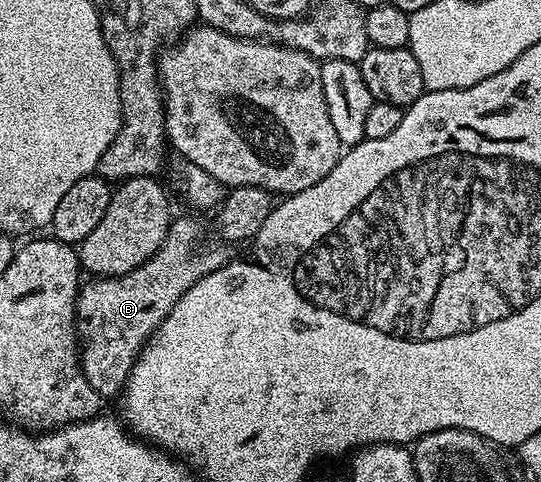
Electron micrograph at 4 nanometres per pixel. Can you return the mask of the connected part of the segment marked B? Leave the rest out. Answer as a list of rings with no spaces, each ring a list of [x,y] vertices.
[[[186,215],[183,219],[175,218],[166,234],[165,243],[151,259],[144,261],[144,265],[123,275],[90,277],[87,278],[87,283],[85,280],[79,286],[78,300],[74,306],[74,318],[78,333],[80,362],[83,373],[88,377],[88,385],[92,385],[92,389],[96,389],[98,395],[117,396],[121,392],[131,369],[134,368],[134,363],[138,360],[138,354],[168,317],[168,313],[172,313],[176,301],[180,301],[180,297],[184,297],[184,293],[188,293],[188,289],[192,289],[192,285],[196,285],[200,277],[230,262],[231,248],[225,242],[217,242],[210,244],[208,240],[202,240],[202,227],[192,216]]]

